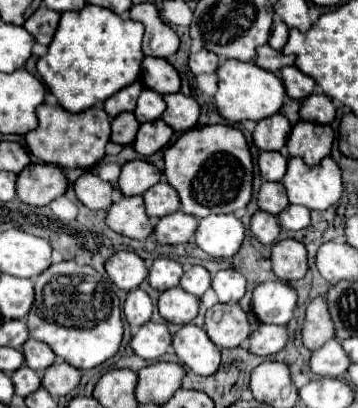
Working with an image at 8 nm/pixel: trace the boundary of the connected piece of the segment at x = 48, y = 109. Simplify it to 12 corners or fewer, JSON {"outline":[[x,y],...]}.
{"outline":[[41,103],[25,137],[37,159],[91,169],[105,157],[111,117]]}

